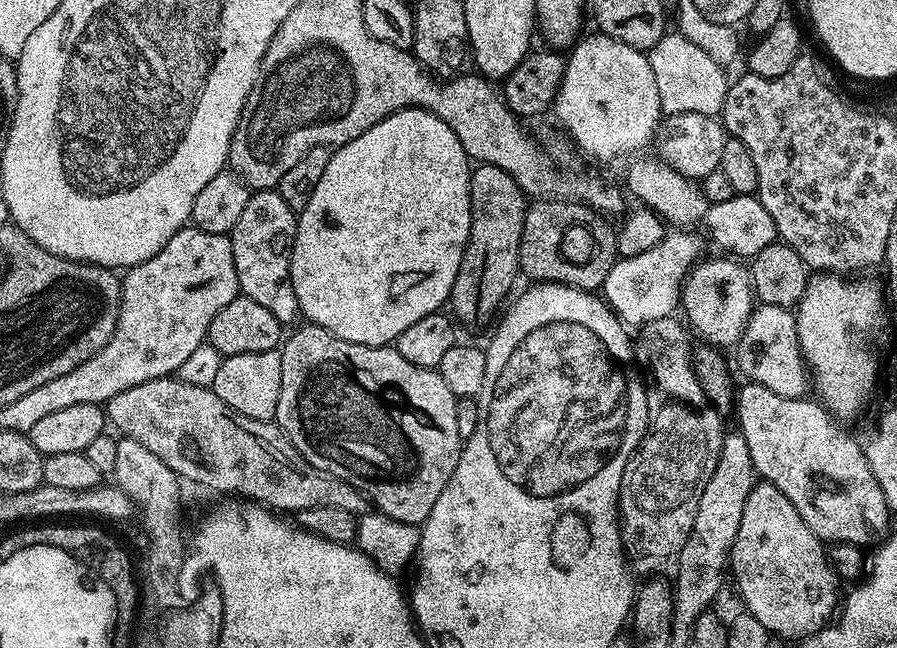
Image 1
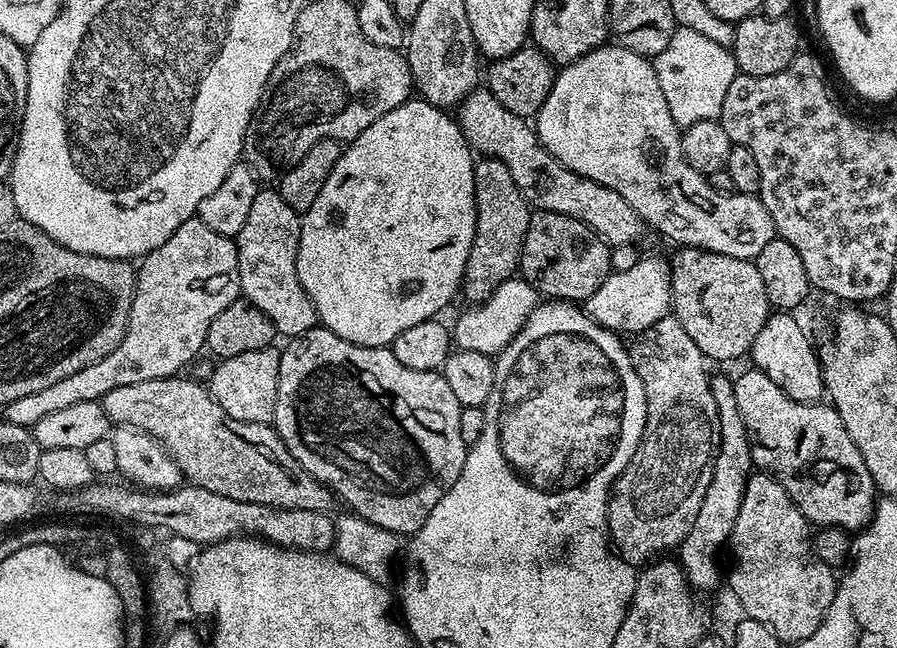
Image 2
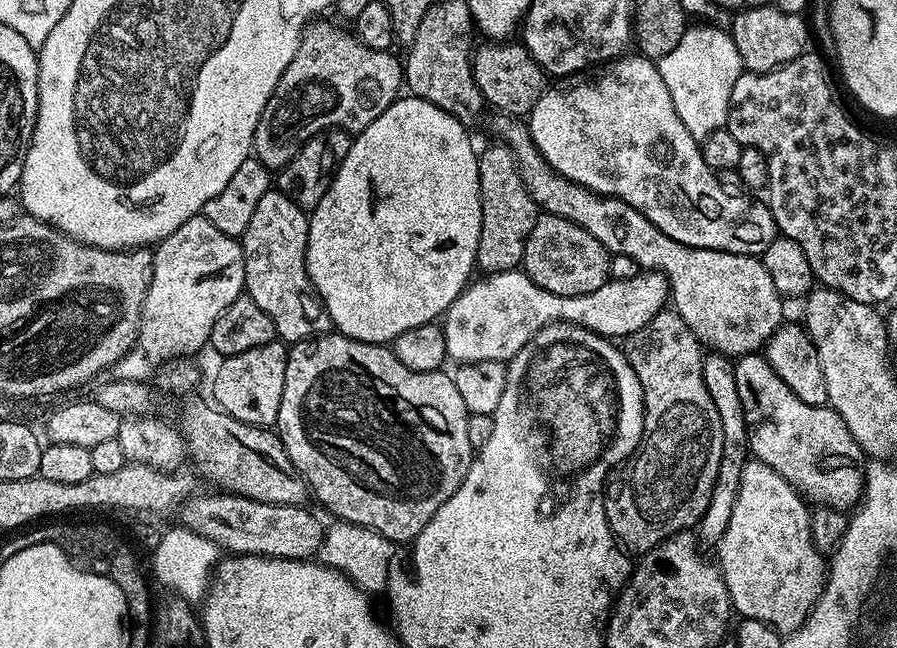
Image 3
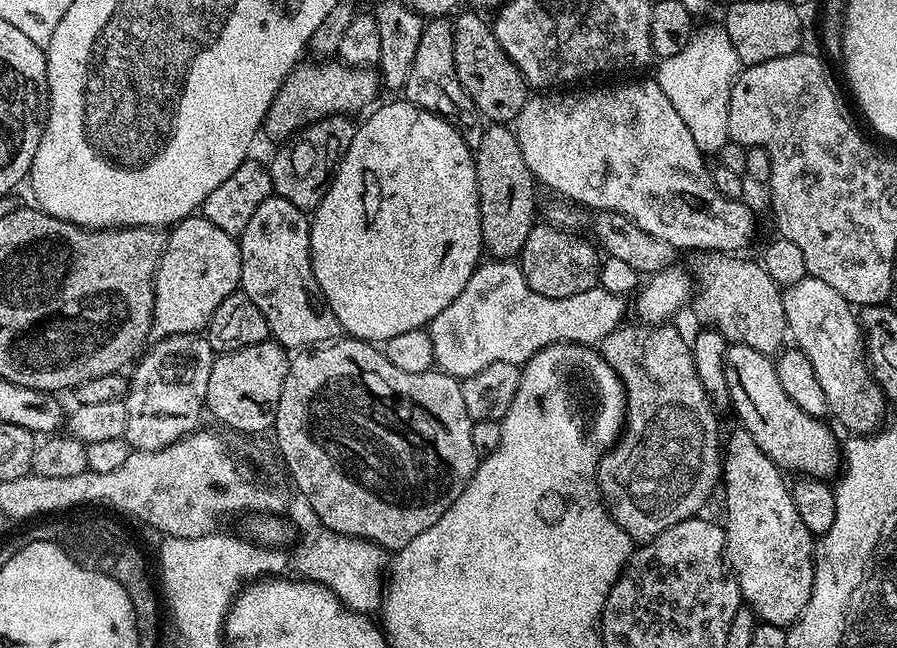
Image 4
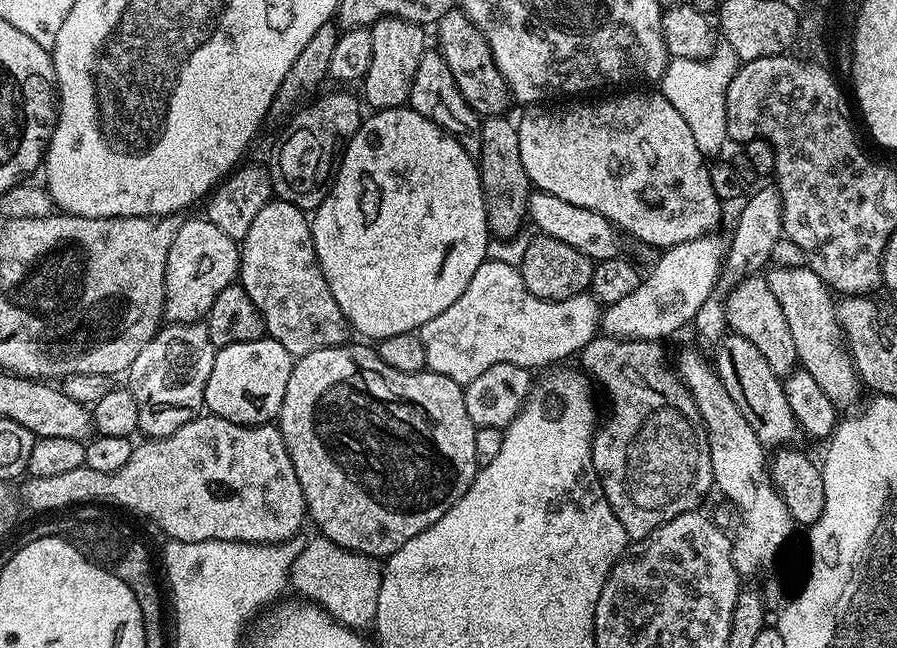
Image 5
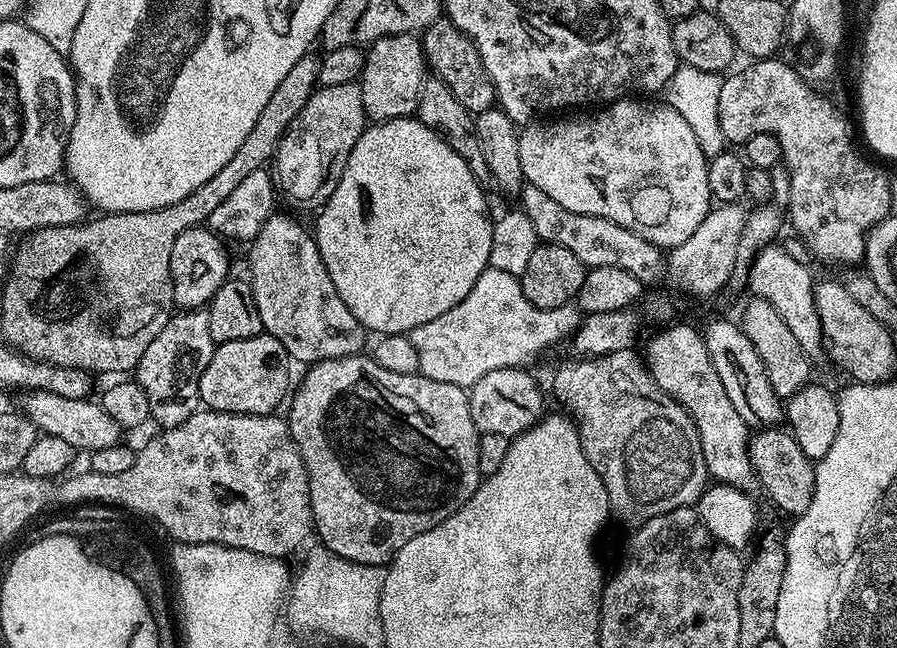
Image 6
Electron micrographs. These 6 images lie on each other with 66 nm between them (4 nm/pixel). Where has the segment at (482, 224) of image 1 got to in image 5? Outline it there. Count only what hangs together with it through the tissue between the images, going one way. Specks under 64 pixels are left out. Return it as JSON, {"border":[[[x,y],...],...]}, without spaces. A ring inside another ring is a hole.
{"border":[[[507,115],[489,116],[480,126],[480,155],[478,167],[480,169],[480,181],[484,191],[484,205],[488,215],[488,231],[493,237],[509,237],[513,233],[519,233],[526,224],[528,215],[528,194],[530,181],[526,174],[526,166],[522,166],[522,153],[518,150],[518,130],[513,121],[508,121]]]}

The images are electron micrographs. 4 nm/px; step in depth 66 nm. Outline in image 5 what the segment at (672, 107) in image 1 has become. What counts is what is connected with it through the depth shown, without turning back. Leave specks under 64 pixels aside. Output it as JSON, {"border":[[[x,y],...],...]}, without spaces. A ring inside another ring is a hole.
{"border":[[[719,43],[711,56],[696,59],[678,59],[673,57],[660,81],[661,95],[674,106],[678,114],[686,119],[690,132],[694,136],[695,145],[705,156],[718,156],[722,148],[728,144],[726,130],[726,90],[736,73],[738,61],[730,46]]]}

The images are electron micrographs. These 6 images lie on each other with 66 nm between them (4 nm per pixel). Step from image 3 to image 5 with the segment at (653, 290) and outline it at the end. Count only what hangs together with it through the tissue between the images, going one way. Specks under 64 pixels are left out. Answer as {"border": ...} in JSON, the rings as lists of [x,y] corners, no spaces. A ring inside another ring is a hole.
{"border":[[[485,258],[482,266],[474,270],[470,286],[462,290],[462,298],[446,306],[446,310],[442,310],[438,318],[430,318],[430,322],[418,329],[418,335],[426,350],[427,371],[442,374],[463,386],[478,378],[482,370],[498,366],[498,362],[510,362],[514,366],[522,366],[529,370],[544,370],[557,362],[567,361],[564,360],[567,356],[575,357],[591,340],[596,339],[600,332],[601,311],[600,301],[591,294],[571,296],[565,300],[538,298],[530,294],[530,290],[526,290],[526,282],[522,282],[519,267]]]}

